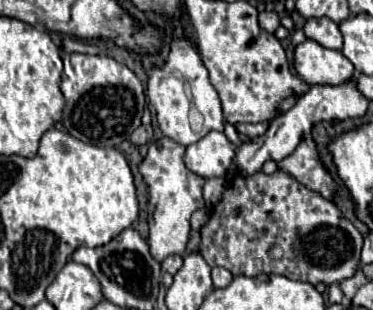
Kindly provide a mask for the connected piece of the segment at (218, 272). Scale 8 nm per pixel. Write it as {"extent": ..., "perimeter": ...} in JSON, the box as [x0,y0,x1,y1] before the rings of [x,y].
{"extent":[211,266,233,288],"perimeter":[[[215,266],[215,268],[211,270],[211,278],[213,278],[213,286],[215,286],[215,288],[223,288],[223,286],[229,286],[229,284],[231,284],[233,274],[231,274],[227,268]]]}

